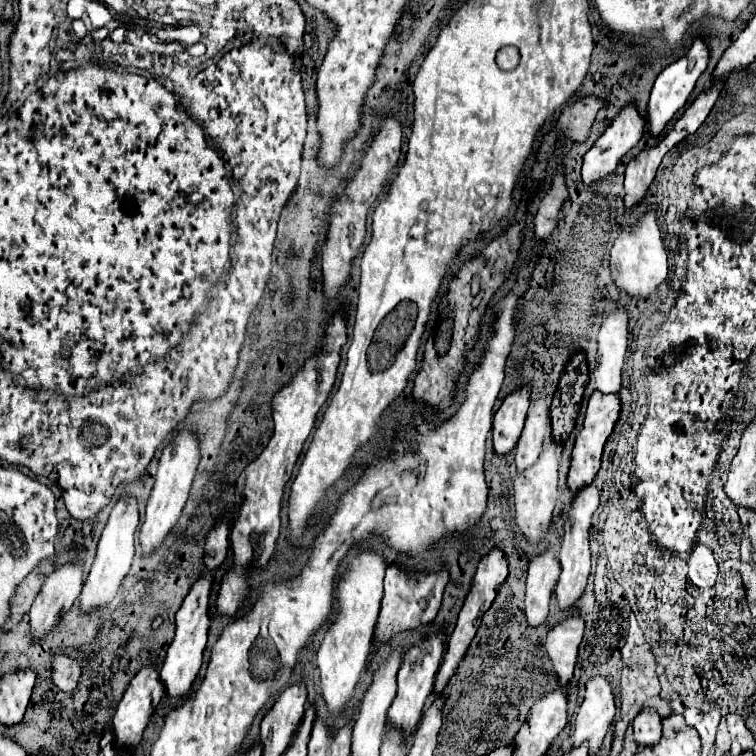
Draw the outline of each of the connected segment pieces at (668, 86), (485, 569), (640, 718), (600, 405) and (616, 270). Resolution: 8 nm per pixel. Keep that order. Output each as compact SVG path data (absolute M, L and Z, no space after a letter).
M695 38L693 44L691 44L691 48L681 58L677 58L673 64L669 64L667 68L663 68L663 72L657 76L653 92L651 92L651 100L649 100L649 112L647 112L647 128L649 128L649 132L651 132L653 138L657 138L663 132L665 124L675 116L675 112L685 106L689 94L695 88L695 82L699 80L699 76L707 68L707 62L709 62L707 42L703 38Z
M495 546L487 556L483 556L483 558L481 558L481 562L477 564L477 570L475 570L473 580L471 580L471 590L469 590L469 594L467 594L467 598L465 598L465 604L463 604L461 612L459 612L457 626L455 626L453 634L449 636L447 652L445 652L445 660L443 660L441 670L439 670L439 674L437 674L433 694L439 694L439 692L443 692L443 688L447 688L449 680L453 678L453 674L455 674L455 670L457 670L457 664L459 664L459 662L461 662L461 658L465 656L465 652L467 652L467 648L469 648L469 642L473 640L473 636L475 636L475 632L477 632L477 628L479 628L481 616L489 610L489 606L491 606L491 602L495 600L495 596L497 596L497 592L499 592L501 584L505 582L507 574L509 574L509 566L507 566L505 554L503 554L497 546Z
M643 708L633 718L633 734L635 734L635 742L641 748L655 744L661 736L661 716L653 708Z
M595 390L591 394L589 404L587 404L587 414L583 420L583 428L581 428L581 432L575 440L573 452L571 452L571 468L569 468L569 476L567 476L567 486L571 488L571 492L575 488L581 488L583 484L593 482L593 478L599 470L599 464L601 464L601 452L605 446L605 440L613 432L613 426L619 418L619 412L621 412L621 400L617 394L603 394L599 390Z
M647 210L639 222L621 230L611 248L611 274L615 284L631 296L649 298L659 284L667 278L667 252L661 240L661 232L655 222L655 214Z

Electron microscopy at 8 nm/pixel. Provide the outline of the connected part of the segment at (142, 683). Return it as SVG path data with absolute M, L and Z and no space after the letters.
M151 662L147 666L143 666L129 682L129 686L123 692L123 698L117 704L117 712L113 716L113 732L115 732L115 744L117 748L135 748L141 738L143 738L143 730L155 710L155 706L159 704L161 696L165 692L165 686L159 680L159 670L157 664Z

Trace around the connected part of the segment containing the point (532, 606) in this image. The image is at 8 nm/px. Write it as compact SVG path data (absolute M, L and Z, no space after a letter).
M543 550L529 560L527 570L527 596L525 596L525 616L529 626L539 626L545 622L549 612L551 592L561 574L561 564L551 550Z

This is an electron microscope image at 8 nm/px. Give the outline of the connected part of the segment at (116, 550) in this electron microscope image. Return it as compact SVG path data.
M121 496L113 510L111 510L111 516L101 532L101 538L99 538L99 546L97 546L97 556L95 556L95 562L93 562L93 568L83 584L83 592L79 596L79 604L85 612L97 608L99 604L109 604L123 578L127 576L129 568L131 568L131 560L133 560L133 534L137 530L137 524L139 524L139 508L137 508L137 500L133 496Z

